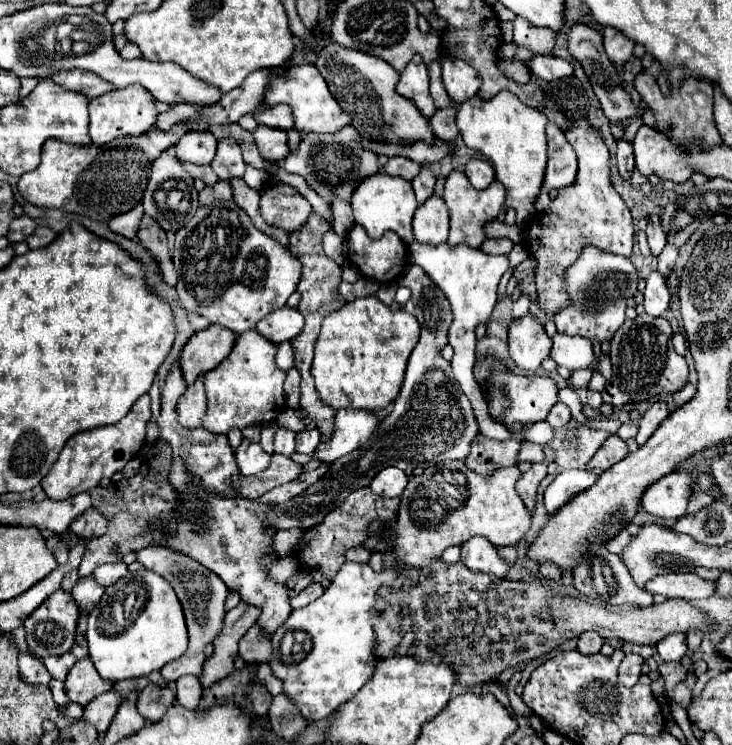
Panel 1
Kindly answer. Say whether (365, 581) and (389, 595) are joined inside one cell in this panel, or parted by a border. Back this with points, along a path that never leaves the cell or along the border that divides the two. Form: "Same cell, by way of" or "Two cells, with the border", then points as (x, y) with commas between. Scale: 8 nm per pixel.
Two cells, with the border (379, 659), (375, 655), (376, 637), (375, 629), (371, 623), (371, 609), (375, 602), (377, 591), (383, 585), (390, 585), (396, 581), (397, 567)

